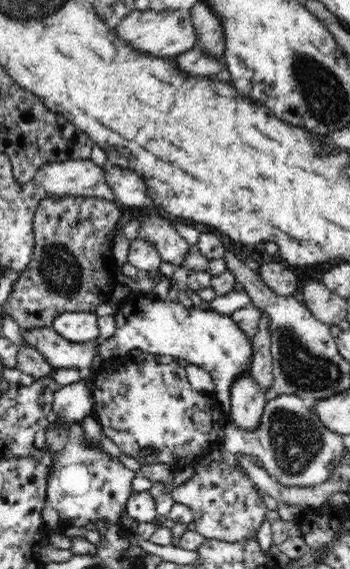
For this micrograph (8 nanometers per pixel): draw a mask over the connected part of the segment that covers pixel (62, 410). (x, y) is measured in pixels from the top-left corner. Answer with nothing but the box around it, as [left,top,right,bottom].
[52,381,94,427]

